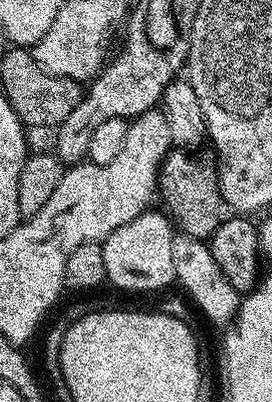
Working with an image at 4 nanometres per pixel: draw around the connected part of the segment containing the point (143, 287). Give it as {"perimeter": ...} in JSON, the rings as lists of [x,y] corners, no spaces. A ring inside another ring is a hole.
{"perimeter":[[[163,210],[143,211],[134,221],[126,221],[102,240],[102,257],[106,260],[107,282],[120,291],[160,291],[176,283],[174,269],[174,227]]]}

